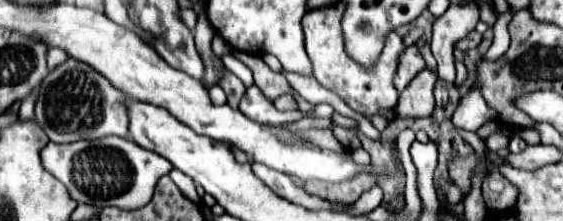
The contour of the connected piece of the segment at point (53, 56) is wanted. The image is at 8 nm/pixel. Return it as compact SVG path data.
M50 48L48 50L48 68L54 68L56 64L60 64L60 62L64 62L68 58L68 54L66 54L66 50L62 50L62 48Z

